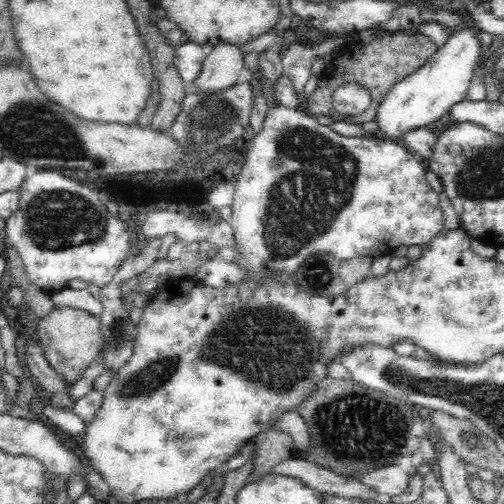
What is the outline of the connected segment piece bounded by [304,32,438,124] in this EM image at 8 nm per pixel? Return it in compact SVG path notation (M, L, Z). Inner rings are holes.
M398 32L377 33L375 39L358 48L351 57L339 60L336 64L329 64L323 71L315 91L305 99L305 112L318 116L330 116L333 122L344 121L348 124L362 124L375 120L377 108L380 106L386 93L403 78L418 70L432 54L438 50L438 45L434 44L429 37L423 34L406 35ZM356 82L368 89L370 93L370 106L356 116L343 116L338 114L332 107L332 93L343 84Z

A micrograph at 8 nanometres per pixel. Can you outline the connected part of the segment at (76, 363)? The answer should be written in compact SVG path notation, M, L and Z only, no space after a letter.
M81 309L54 310L36 322L35 332L39 337L40 346L43 348L44 357L62 380L74 383L80 379L88 366L99 355L103 344L100 329L100 320L92 318L88 311Z

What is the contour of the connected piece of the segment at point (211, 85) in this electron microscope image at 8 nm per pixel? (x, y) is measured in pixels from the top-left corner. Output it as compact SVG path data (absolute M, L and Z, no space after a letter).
M218 43L207 48L198 78L193 83L199 87L198 93L211 93L234 86L244 72L244 53L239 46Z

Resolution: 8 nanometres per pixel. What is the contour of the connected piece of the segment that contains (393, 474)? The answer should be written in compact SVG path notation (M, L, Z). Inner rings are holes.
M390 464L384 468L376 468L360 478L360 483L372 487L384 499L400 496L408 488L410 474L397 464Z

